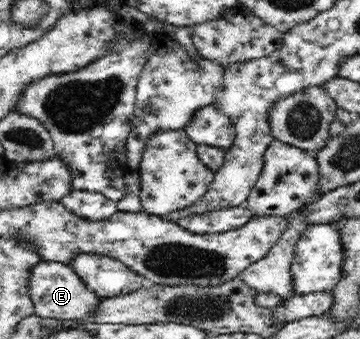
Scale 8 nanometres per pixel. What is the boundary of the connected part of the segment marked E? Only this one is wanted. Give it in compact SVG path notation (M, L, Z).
M42 261L31 269L29 275L29 293L34 303L34 314L42 319L52 318L59 321L83 321L94 315L99 307L100 297L87 288L75 268L57 261Z

